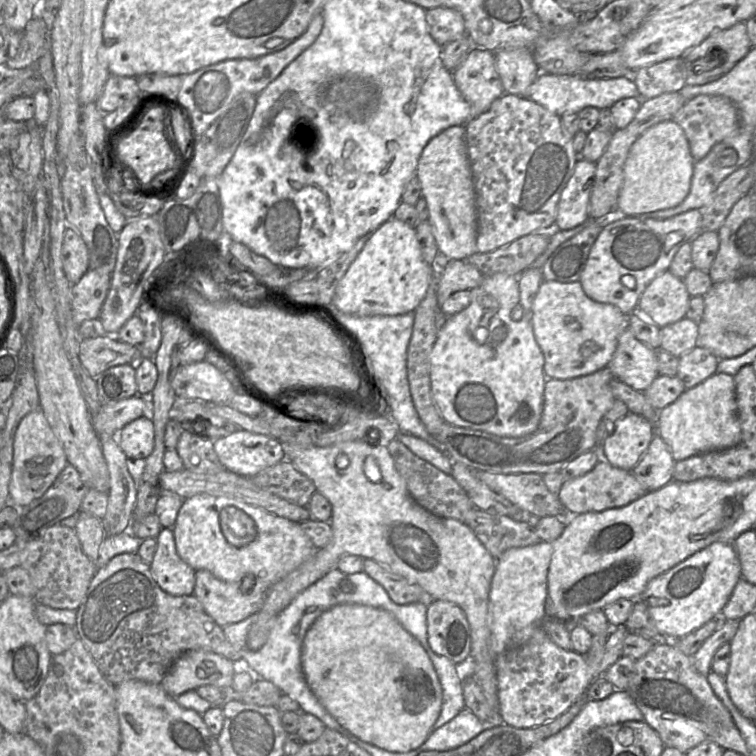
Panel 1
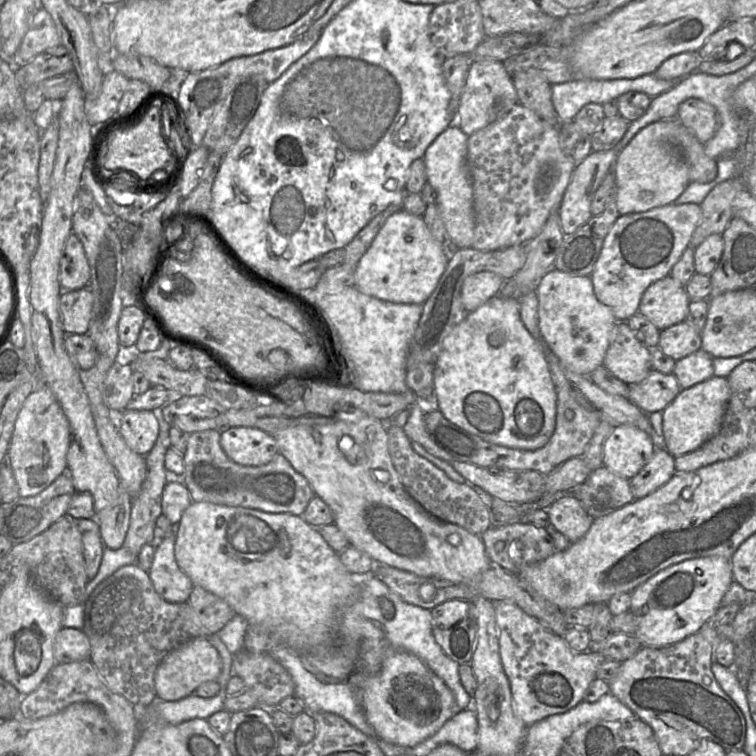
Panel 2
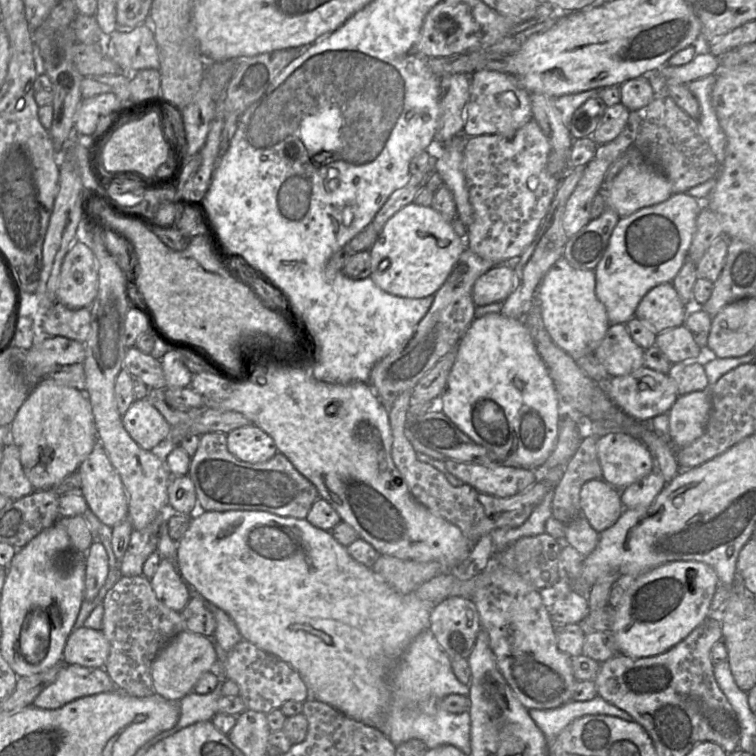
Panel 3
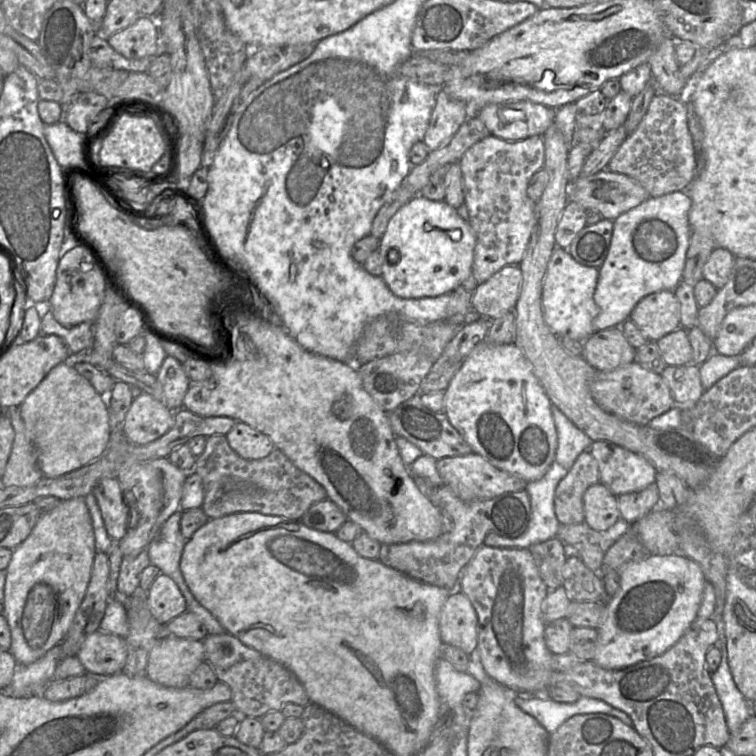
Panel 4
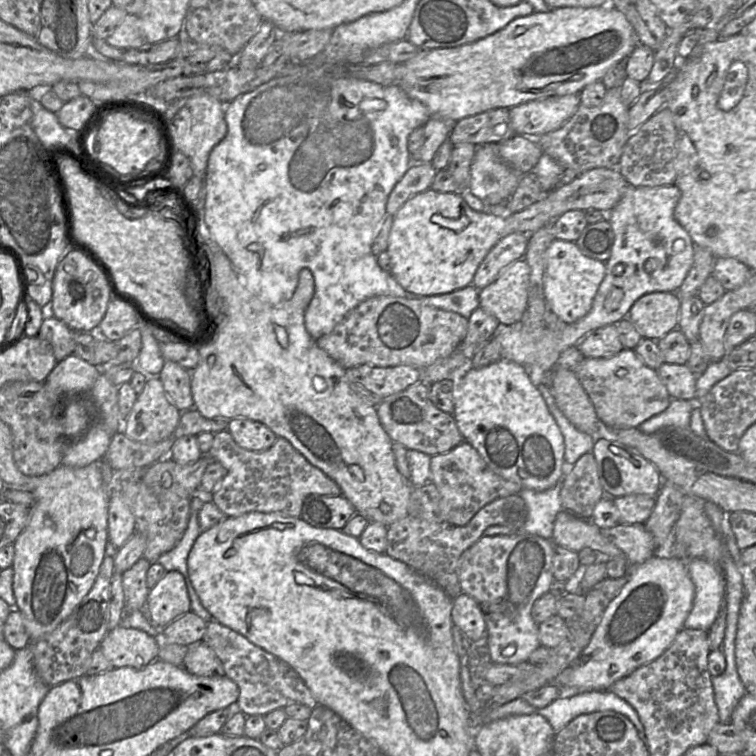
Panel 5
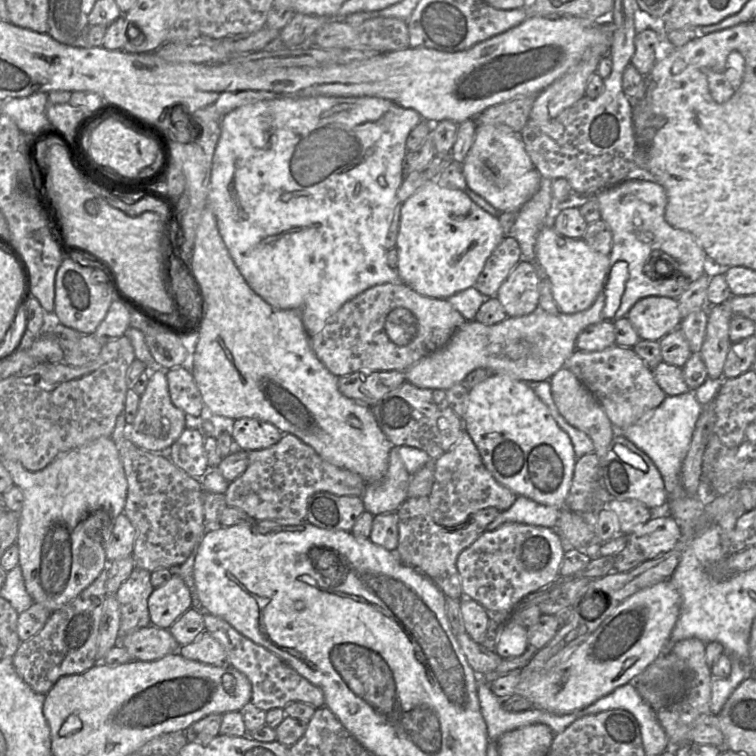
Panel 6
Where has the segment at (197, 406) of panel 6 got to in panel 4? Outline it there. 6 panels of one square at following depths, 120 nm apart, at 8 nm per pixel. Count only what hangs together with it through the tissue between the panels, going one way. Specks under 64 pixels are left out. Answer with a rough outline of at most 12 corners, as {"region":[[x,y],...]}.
{"region":[[167,355],[156,373],[161,402],[183,408],[191,380],[182,363]]}

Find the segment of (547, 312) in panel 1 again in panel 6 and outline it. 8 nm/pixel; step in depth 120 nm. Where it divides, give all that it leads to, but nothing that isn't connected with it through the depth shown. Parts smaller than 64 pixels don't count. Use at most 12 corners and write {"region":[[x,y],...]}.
{"region":[[551,225],[537,236],[535,262],[559,311],[596,300],[609,255]]}

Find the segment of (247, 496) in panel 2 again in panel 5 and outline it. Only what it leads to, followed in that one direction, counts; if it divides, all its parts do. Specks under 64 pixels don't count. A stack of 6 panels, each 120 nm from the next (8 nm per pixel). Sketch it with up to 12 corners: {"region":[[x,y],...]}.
{"region":[[214,433],[226,517],[299,518],[308,496],[342,496],[282,437],[268,450]]}

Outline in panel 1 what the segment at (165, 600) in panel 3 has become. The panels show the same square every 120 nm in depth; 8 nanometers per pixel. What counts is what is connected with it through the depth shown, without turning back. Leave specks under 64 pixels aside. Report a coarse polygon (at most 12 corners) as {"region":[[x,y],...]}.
{"region":[[162,527],[150,570],[172,596],[194,594],[196,571]]}

